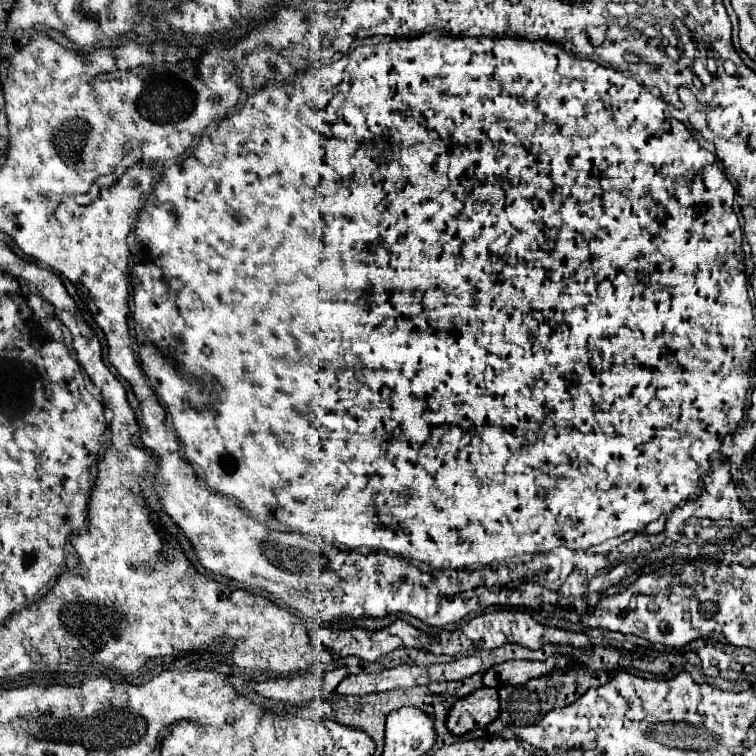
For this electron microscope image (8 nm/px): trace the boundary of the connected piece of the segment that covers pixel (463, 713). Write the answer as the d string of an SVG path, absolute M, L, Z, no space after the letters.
M483 687L461 701L457 701L447 717L447 727L455 735L481 729L499 717L499 695L497 689Z

